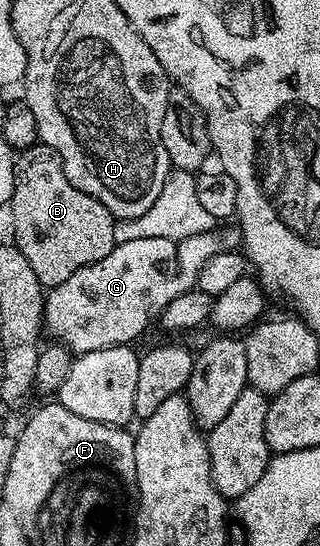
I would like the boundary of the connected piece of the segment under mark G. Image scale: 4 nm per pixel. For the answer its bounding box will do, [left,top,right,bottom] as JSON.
[41,225,242,355]

